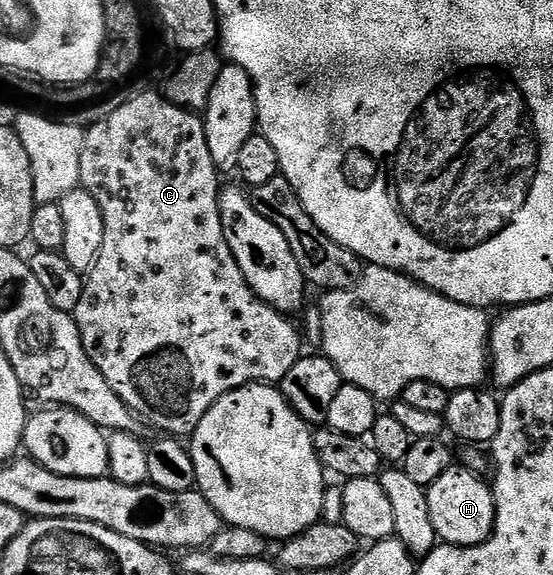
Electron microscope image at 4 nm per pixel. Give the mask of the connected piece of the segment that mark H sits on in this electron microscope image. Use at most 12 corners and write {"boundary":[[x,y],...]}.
{"boundary":[[465,466],[426,489],[441,543],[494,533],[491,485]]}

